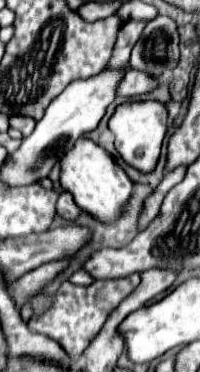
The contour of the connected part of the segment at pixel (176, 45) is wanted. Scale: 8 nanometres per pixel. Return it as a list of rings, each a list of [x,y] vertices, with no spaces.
[[[172,18],[150,20],[140,40],[136,42],[130,58],[130,68],[148,72],[158,78],[164,74],[166,66],[176,68],[180,62],[180,36],[178,26]]]

